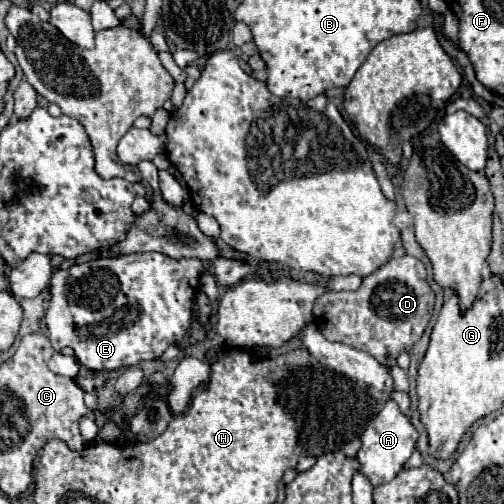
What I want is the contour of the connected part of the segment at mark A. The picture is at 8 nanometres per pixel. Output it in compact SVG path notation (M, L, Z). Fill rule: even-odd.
M389 400L377 416L367 424L365 432L361 434L361 450L357 452L357 460L361 462L361 472L371 480L373 486L391 482L403 468L403 464L409 460L409 456L415 450L419 434L409 422L409 418L399 410L395 400Z

